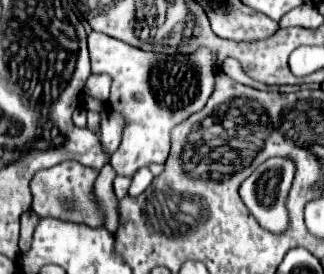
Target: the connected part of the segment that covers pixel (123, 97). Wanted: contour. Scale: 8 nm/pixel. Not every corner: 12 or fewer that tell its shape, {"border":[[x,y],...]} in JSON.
{"border":[[98,32],[92,74],[124,118],[114,172],[164,164],[172,128],[202,110],[204,48],[152,54]]}

